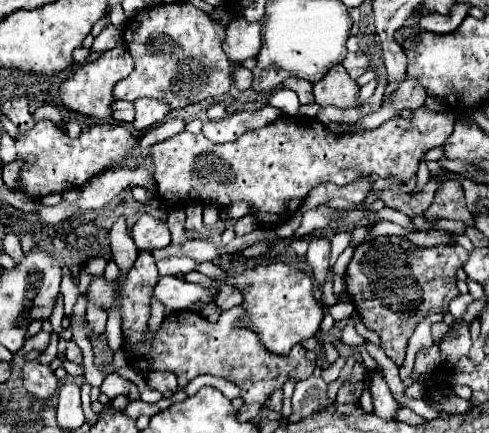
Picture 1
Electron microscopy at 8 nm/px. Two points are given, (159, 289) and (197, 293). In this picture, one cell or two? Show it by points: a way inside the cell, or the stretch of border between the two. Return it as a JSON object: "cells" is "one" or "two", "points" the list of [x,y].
{"cells":"one","points":[[178,295]]}

